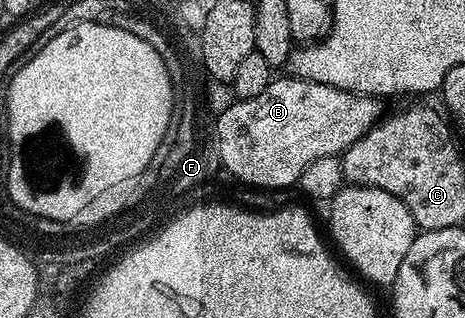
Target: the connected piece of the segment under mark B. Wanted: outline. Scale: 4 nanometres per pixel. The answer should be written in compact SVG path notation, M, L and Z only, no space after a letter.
M287 76L273 79L262 95L234 100L216 118L214 142L224 164L223 172L230 174L236 169L245 186L293 188L310 163L327 156L340 157L382 116L381 102L375 97Z

